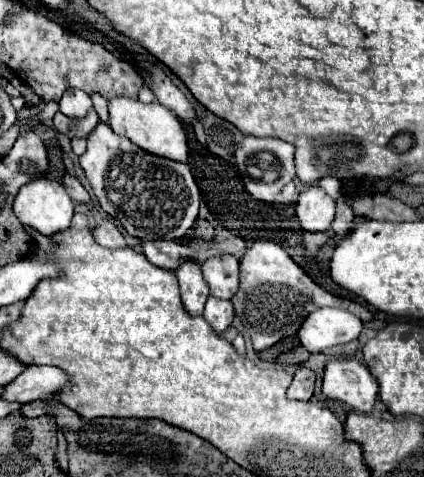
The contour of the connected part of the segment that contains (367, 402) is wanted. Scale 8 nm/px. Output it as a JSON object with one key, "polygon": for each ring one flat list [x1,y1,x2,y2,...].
{"polygon":[[332,359,324,371,322,393,344,401,356,411,370,413,378,395,378,383,368,367,356,359]]}

